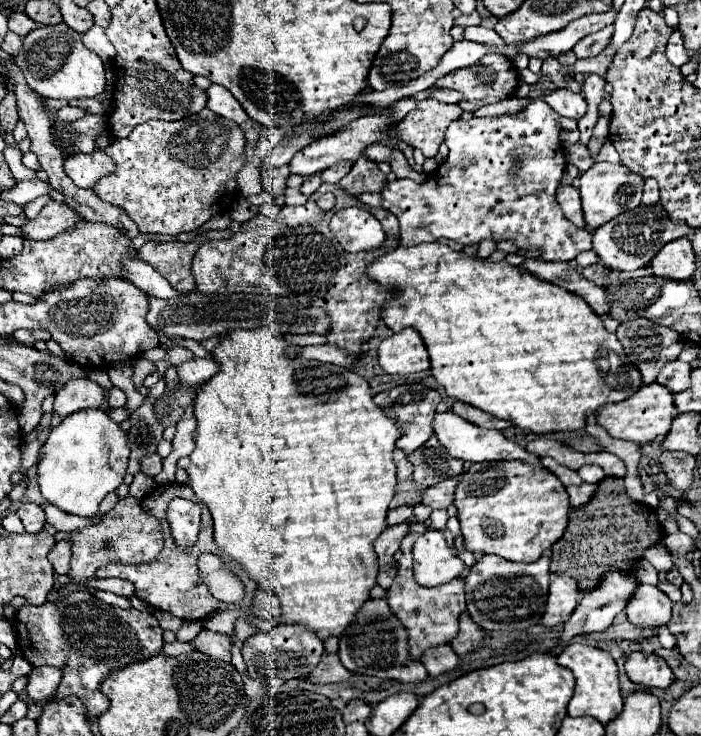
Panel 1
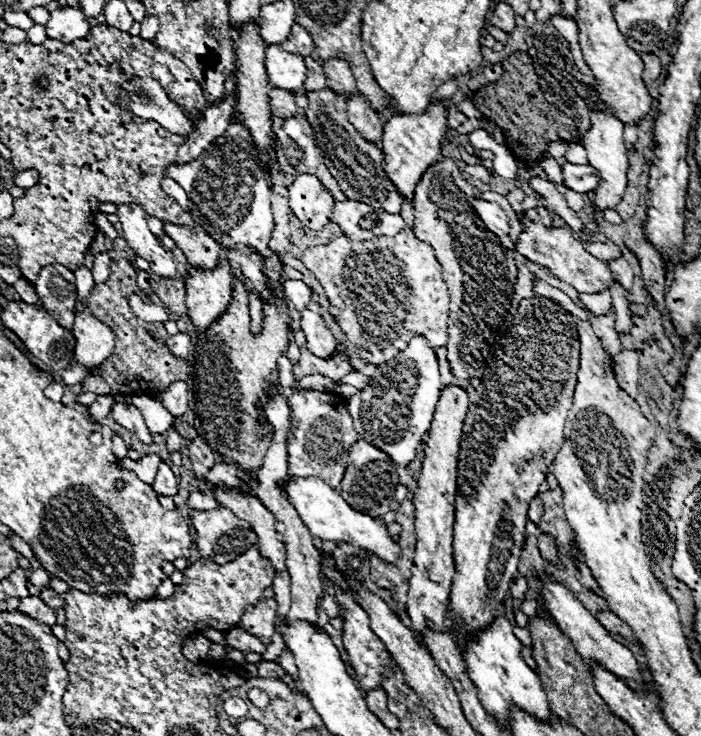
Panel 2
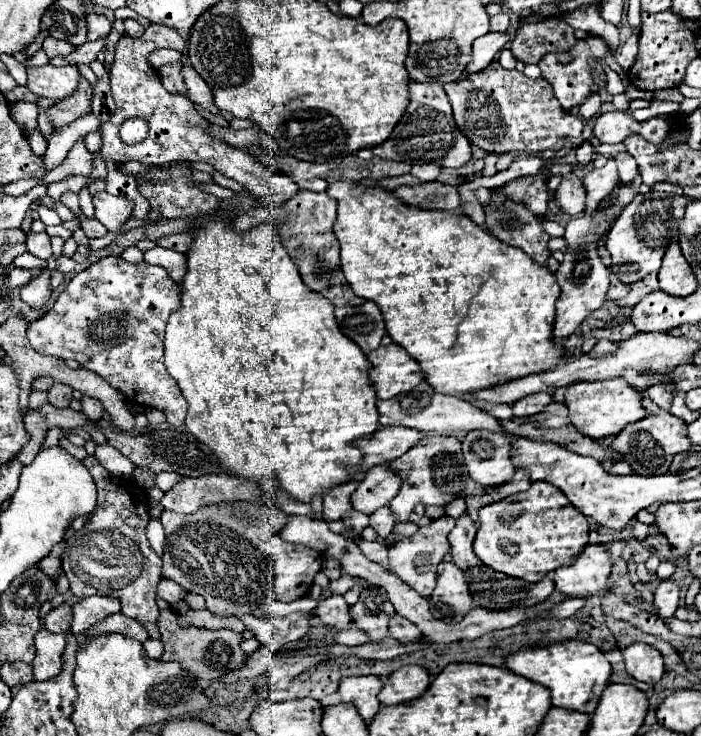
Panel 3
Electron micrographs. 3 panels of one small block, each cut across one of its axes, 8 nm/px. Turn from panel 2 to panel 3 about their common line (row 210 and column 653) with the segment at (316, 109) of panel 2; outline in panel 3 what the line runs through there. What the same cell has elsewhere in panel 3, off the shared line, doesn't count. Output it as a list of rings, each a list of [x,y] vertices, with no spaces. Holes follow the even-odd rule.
[[[652,386],[650,390],[646,390],[646,396],[648,396],[650,400],[654,400],[662,410],[668,410],[670,404],[672,404],[674,392],[668,392],[666,386]]]

